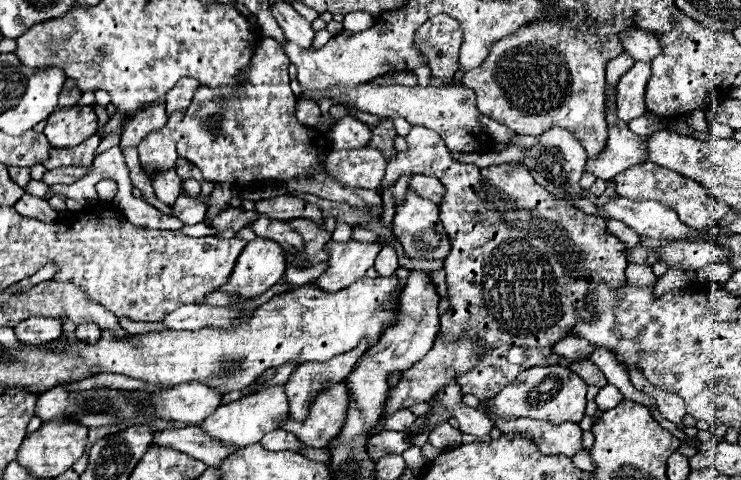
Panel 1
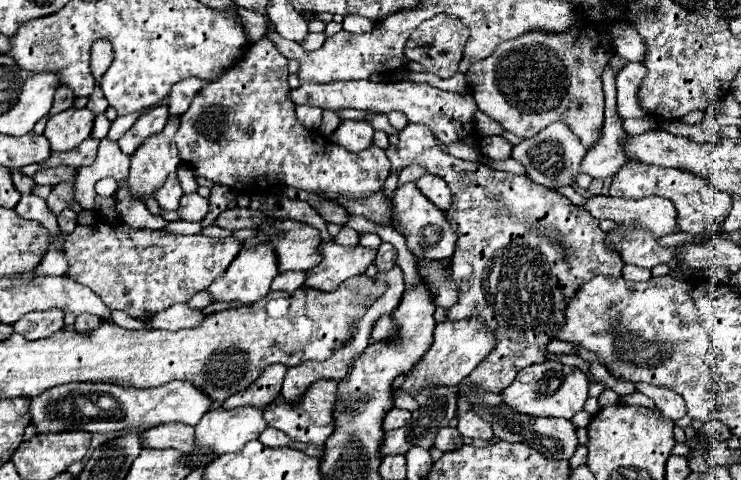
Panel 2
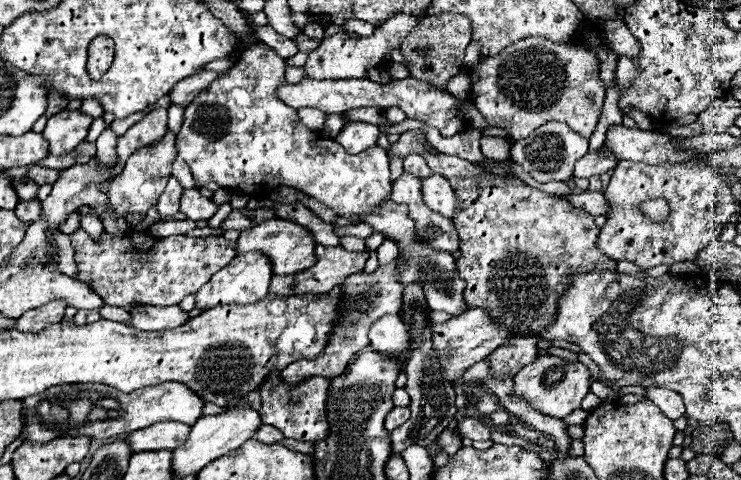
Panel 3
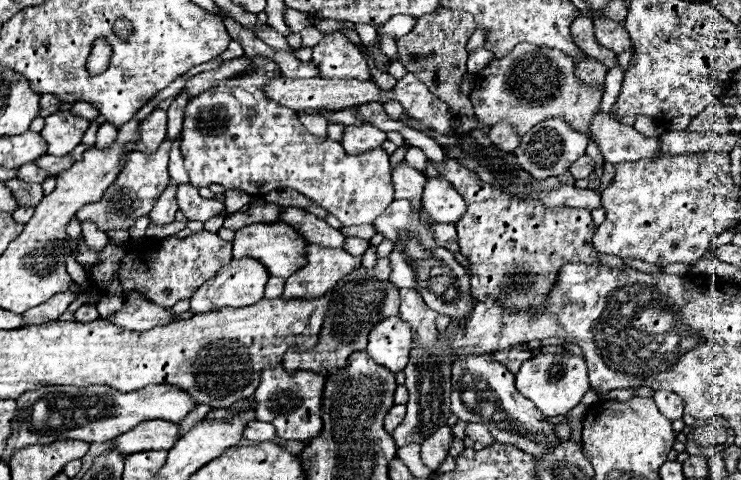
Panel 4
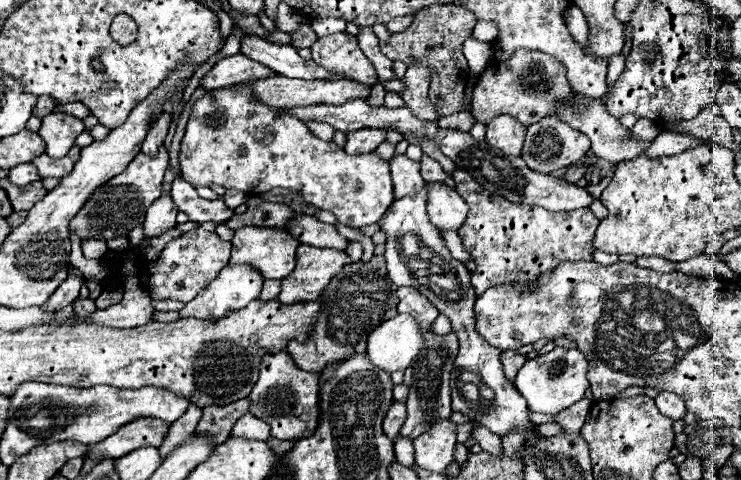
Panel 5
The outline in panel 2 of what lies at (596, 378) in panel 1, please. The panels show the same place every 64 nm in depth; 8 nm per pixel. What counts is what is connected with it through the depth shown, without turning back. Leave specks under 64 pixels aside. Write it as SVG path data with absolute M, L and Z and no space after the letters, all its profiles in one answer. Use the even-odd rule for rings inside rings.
M560 354L560 360L562 360L566 366L580 368L580 370L586 374L586 378L588 378L588 382L590 382L590 384L594 384L594 382L596 382L596 380L592 378L592 374L590 374L590 366L588 366L588 362L586 362L586 360L582 360L580 356L564 356L564 354Z

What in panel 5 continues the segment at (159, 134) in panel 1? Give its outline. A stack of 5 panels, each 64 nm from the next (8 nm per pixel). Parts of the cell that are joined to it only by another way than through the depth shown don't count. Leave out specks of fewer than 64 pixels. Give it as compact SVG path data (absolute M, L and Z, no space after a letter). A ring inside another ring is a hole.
M160 146L158 154L154 158L146 154L136 154L134 160L128 164L128 168L114 176L108 184L104 184L94 196L88 200L88 204L72 218L70 230L74 230L82 240L86 238L102 238L112 240L116 236L128 234L132 228L136 228L140 222L144 222L148 206L162 194L162 182L168 168L168 150L166 146ZM114 186L126 186L128 190L114 190Z

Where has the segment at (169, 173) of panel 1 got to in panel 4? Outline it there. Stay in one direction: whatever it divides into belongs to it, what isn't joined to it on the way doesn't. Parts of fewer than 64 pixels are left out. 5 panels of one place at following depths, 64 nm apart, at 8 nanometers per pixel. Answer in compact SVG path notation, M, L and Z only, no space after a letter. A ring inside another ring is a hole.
M170 180L166 192L162 192L162 196L158 198L156 206L150 212L150 222L152 224L168 224L168 222L174 220L174 214L178 212L176 190L178 190L178 184L174 180Z

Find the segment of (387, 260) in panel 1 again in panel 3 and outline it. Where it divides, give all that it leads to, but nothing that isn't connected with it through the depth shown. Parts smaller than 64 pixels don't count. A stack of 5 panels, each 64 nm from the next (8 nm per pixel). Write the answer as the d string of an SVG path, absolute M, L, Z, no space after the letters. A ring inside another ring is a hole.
M384 240L382 246L376 250L376 254L378 254L380 264L392 264L398 258L398 246L392 240Z

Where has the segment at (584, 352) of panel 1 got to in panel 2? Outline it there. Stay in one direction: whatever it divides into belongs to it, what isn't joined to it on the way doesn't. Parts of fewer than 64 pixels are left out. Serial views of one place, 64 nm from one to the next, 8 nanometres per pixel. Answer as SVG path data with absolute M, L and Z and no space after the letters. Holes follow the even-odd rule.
M554 339L547 344L546 349L548 352L556 354L556 355L558 355L558 354L576 354L579 347L581 347L581 346L576 345L571 342Z

